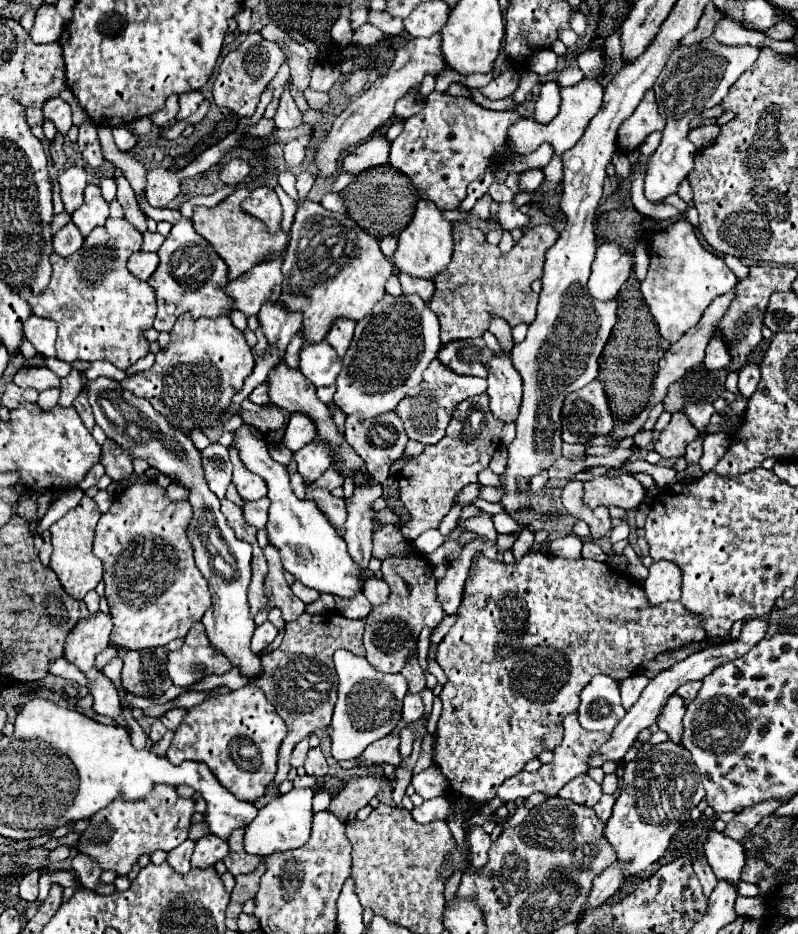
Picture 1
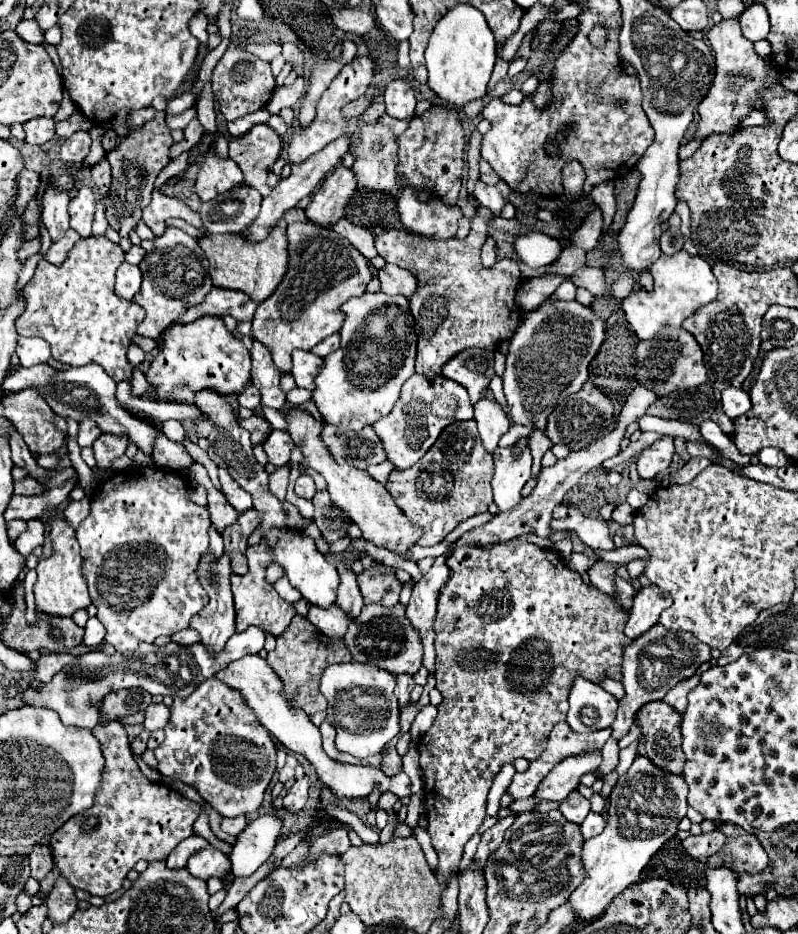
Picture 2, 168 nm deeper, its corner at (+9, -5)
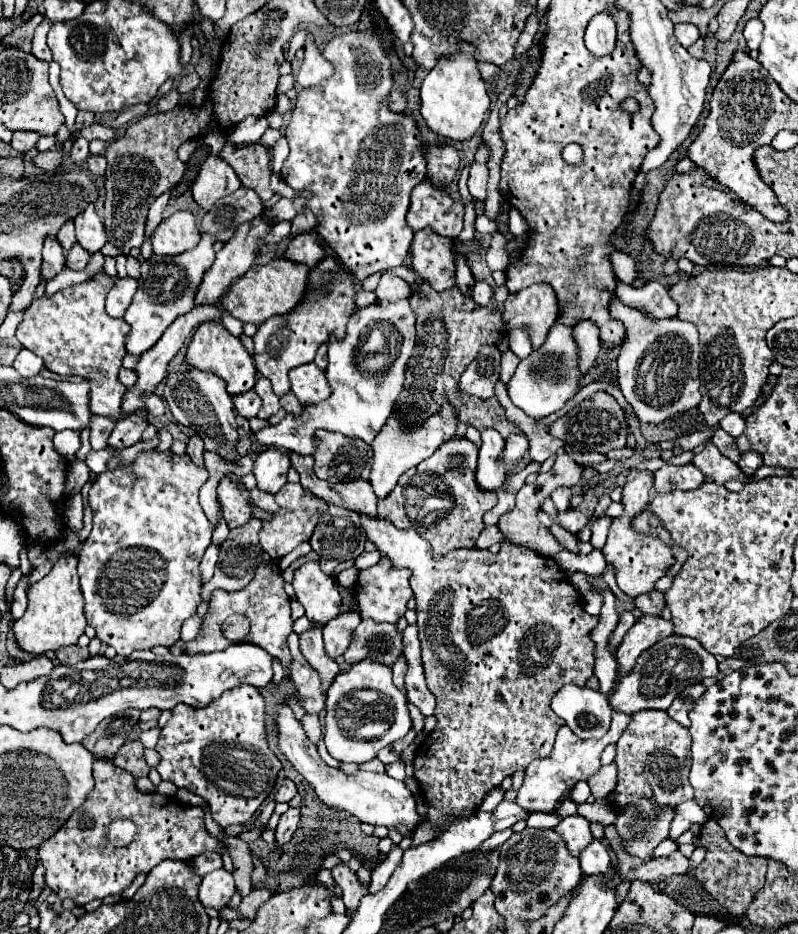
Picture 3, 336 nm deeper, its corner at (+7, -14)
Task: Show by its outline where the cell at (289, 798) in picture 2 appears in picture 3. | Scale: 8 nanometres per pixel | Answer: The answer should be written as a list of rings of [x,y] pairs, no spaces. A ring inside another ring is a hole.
[[[290,808],[282,814],[282,818],[278,822],[278,828],[274,830],[274,838],[276,838],[278,846],[284,846],[286,842],[290,842],[292,834],[298,826],[298,820],[300,820],[300,810],[298,808]]]

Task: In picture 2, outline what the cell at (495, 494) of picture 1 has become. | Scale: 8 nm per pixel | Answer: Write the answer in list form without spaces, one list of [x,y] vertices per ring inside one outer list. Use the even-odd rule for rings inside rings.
[[[470,419],[448,425],[436,439],[436,445],[432,445],[412,469],[394,469],[386,481],[386,489],[400,511],[404,511],[414,525],[420,525],[420,545],[430,547],[440,543],[468,517],[488,511],[488,505],[492,503],[492,475],[492,453],[480,445],[476,421]]]

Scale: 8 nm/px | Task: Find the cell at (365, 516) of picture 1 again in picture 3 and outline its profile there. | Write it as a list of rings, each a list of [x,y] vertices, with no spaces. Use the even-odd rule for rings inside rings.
[[[344,612],[338,618],[324,624],[324,652],[330,658],[338,658],[346,652],[354,628],[360,624],[358,612]]]

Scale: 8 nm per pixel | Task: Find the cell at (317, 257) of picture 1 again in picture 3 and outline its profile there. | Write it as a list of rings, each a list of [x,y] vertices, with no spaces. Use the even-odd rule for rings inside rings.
[[[328,256],[310,270],[306,298],[290,314],[270,318],[258,326],[254,336],[254,366],[264,378],[272,382],[276,396],[290,392],[288,372],[296,366],[312,362],[318,346],[330,340],[328,336],[344,338],[346,322],[356,308],[354,294],[354,278],[340,266],[336,258]]]

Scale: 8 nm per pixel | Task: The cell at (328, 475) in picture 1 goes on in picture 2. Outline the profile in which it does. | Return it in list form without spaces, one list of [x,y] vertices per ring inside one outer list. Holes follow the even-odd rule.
[[[302,473],[302,475],[296,479],[294,491],[296,491],[296,495],[300,495],[300,497],[304,497],[304,499],[312,499],[312,497],[316,495],[316,483],[314,483],[314,479],[312,479],[310,475]]]

